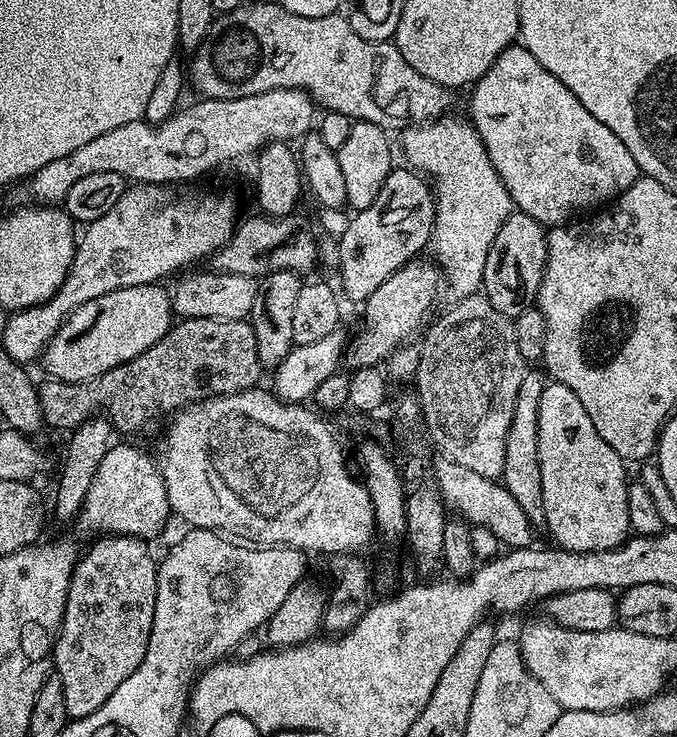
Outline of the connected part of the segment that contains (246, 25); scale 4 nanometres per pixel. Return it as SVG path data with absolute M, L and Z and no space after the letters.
M244 2L232 12L217 15L214 21L214 31L209 35L208 39L200 45L200 48L191 57L191 60L191 87L193 84L193 86L200 91L199 95L209 100L237 100L238 98L250 98L250 94L266 94L268 90L297 88L299 92L308 93L321 109L337 112L338 114L346 114L354 122L358 120L374 122L374 126L382 126L385 130L393 130L392 128L403 130L405 128L411 128L414 124L427 124L429 120L438 120L451 109L448 107L452 104L453 93L449 91L449 89L441 86L438 82L434 82L430 78L418 74L418 70L414 70L414 66L410 66L410 62L406 62L406 58L402 58L402 54L396 49L395 43L382 40L367 40L358 34L354 34L347 15L333 14L330 16L319 16L318 18L299 16L290 10L286 10L279 2L272 2L272 4L248 4L248 2Z

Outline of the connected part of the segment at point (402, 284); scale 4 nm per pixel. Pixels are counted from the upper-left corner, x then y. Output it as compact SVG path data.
M428 258L409 260L397 272L390 274L390 278L386 278L386 282L382 282L382 286L378 286L378 290L374 290L374 294L370 294L370 298L363 301L364 325L360 328L360 337L351 341L346 352L349 369L383 365L397 345L404 342L399 340L404 340L411 334L411 324L429 319L428 311L436 304L440 284L442 288L442 273Z

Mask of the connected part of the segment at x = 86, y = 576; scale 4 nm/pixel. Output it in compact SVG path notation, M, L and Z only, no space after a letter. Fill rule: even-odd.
M104 534L93 540L96 541L89 546L85 556L83 553L77 559L72 572L66 610L54 649L54 672L64 687L66 710L72 720L94 714L94 710L98 710L98 706L118 690L119 684L126 682L126 678L142 666L142 658L146 658L146 646L150 642L150 626L154 622L158 560L152 557L149 545L137 536Z

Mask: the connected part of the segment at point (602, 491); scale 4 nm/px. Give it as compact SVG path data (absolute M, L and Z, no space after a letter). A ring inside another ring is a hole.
M555 382L545 383L542 390L542 398L538 401L538 458L542 466L542 506L546 510L546 532L553 536L555 543L559 547L570 550L571 552L605 552L611 548L616 548L619 544L629 539L630 529L630 510L626 510L626 498L628 497L628 486L630 477L626 469L626 462L602 438L598 435L598 430L594 430L594 422L590 422L590 414L586 414L586 409L582 402L578 402L578 394L570 390L570 386L562 386Z

